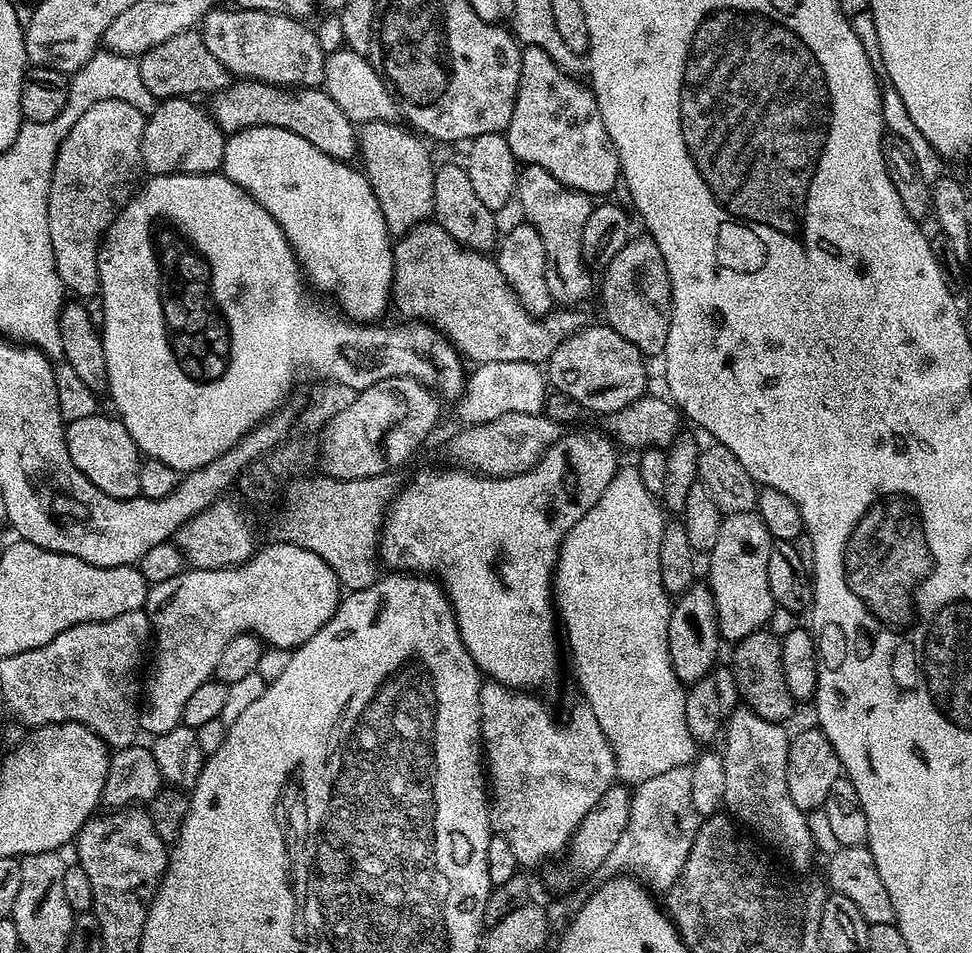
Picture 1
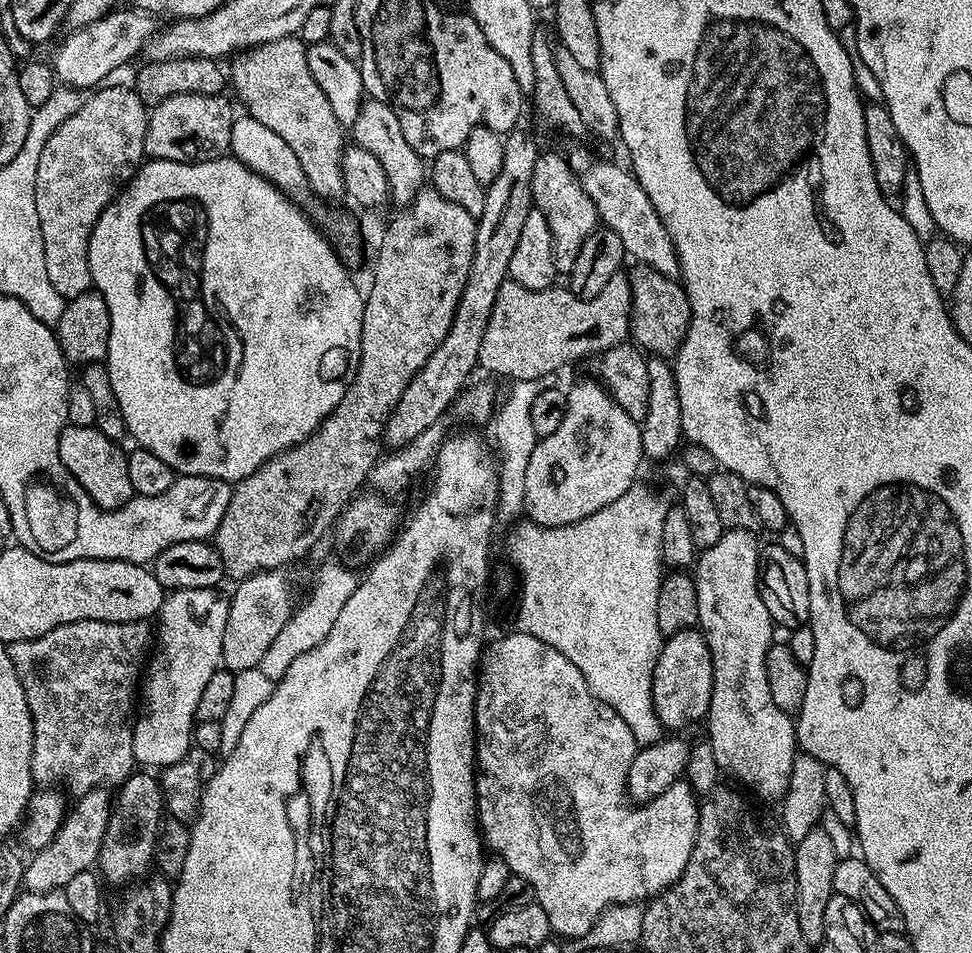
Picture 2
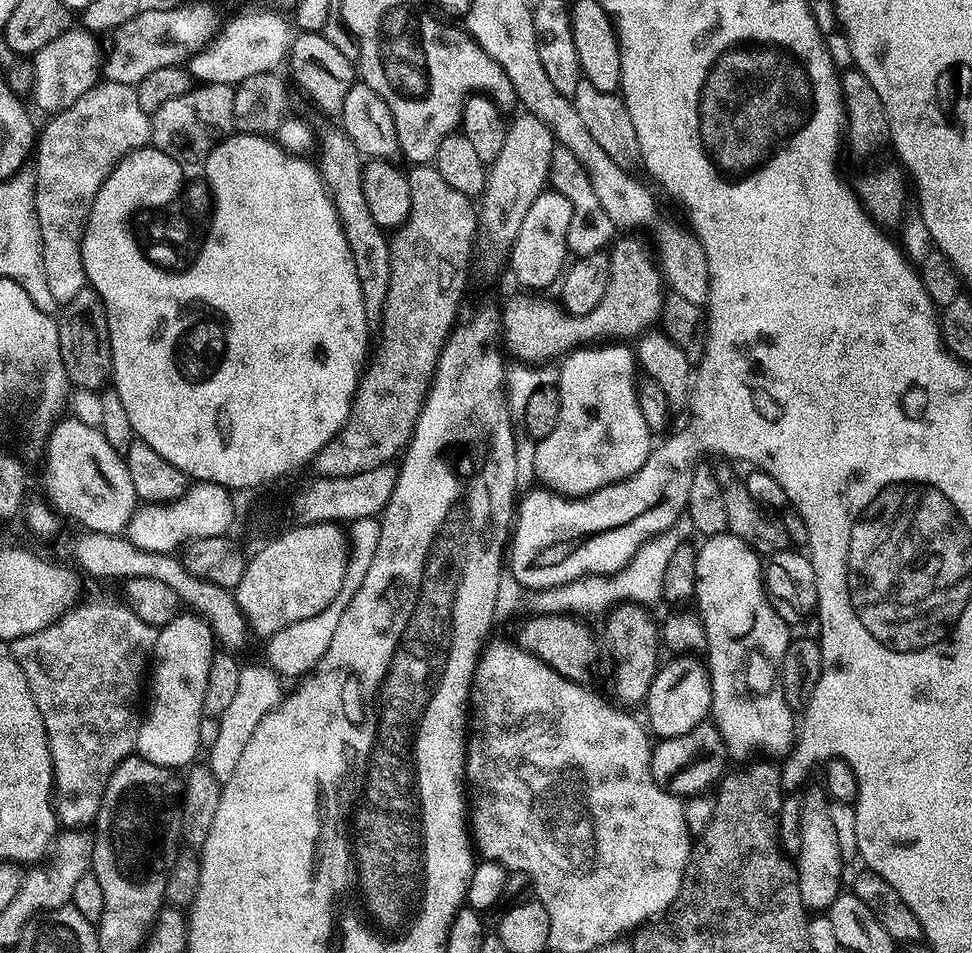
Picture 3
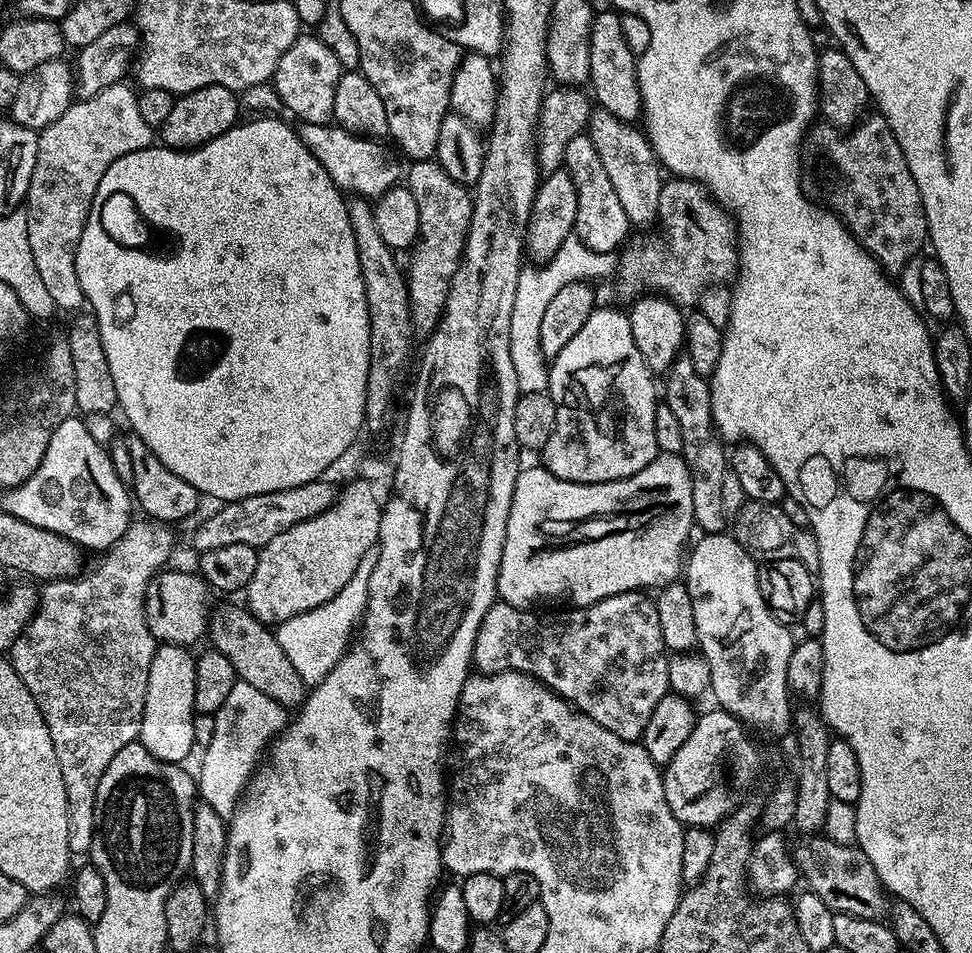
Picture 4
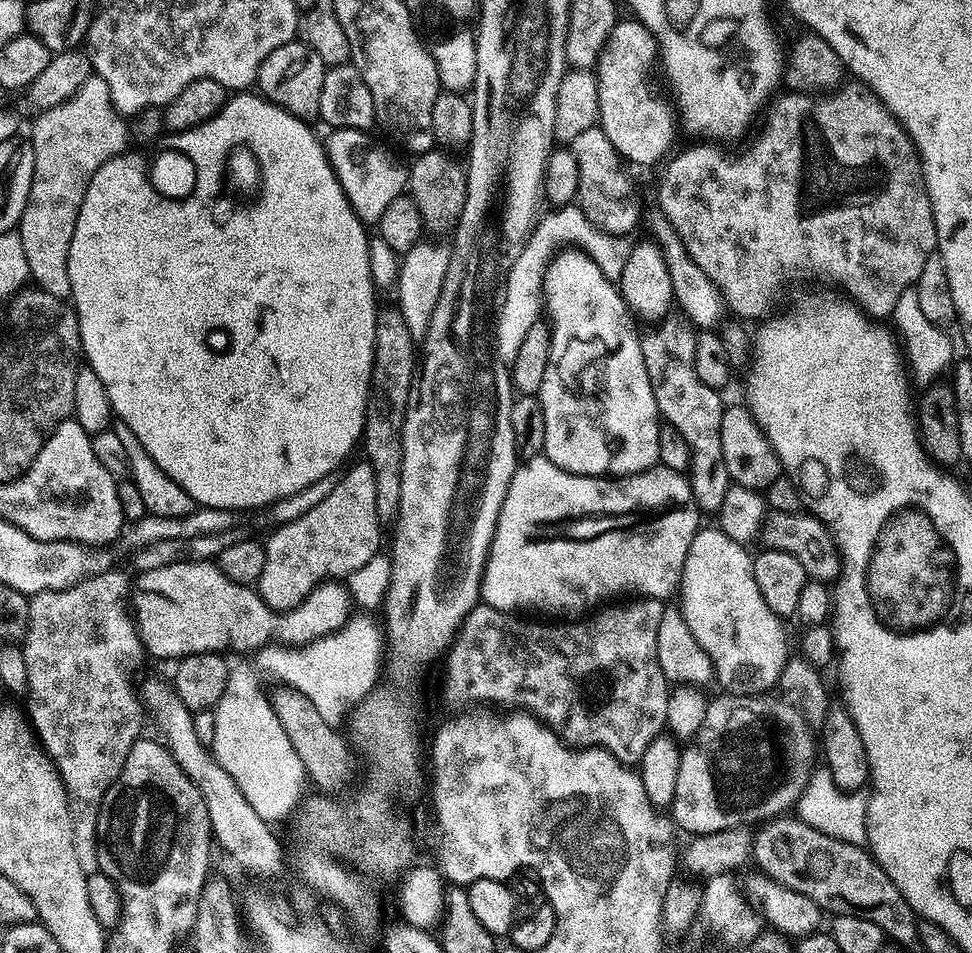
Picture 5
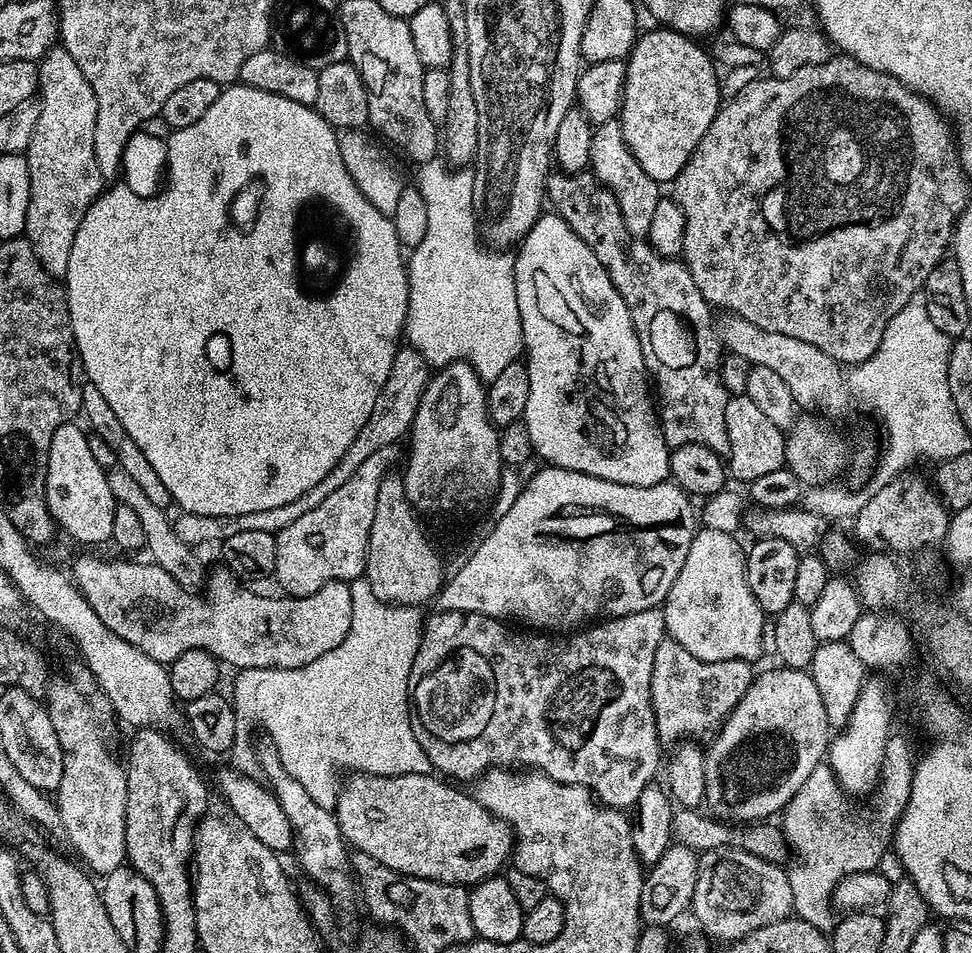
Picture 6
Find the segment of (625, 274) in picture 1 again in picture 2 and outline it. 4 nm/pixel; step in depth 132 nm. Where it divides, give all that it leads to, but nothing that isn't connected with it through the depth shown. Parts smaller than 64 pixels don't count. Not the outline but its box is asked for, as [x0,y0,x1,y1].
[630,266,692,358]

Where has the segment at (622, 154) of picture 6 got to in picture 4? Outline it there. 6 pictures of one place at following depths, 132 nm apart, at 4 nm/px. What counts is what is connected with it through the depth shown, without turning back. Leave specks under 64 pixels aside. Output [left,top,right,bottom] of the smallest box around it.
[562,134,630,252]

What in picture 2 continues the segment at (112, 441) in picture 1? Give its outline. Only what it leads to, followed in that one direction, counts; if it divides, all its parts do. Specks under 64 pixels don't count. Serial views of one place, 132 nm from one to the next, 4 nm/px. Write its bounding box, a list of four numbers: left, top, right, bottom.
[60,426,134,508]

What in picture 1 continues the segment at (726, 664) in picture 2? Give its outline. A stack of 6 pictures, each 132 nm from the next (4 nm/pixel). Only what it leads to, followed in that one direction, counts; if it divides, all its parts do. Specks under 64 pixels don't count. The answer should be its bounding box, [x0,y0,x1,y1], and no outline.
[706,510,817,872]

